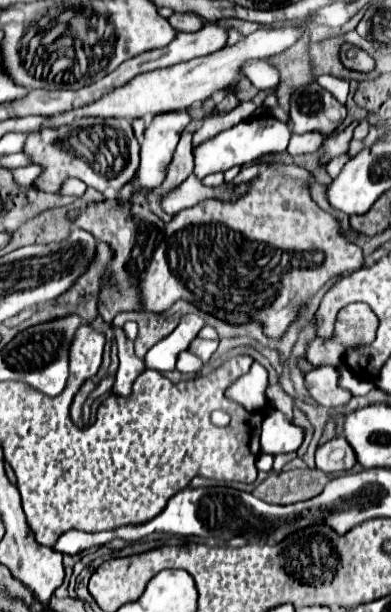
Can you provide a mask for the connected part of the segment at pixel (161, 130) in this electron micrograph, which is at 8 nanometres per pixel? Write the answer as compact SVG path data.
M168 111L168 113L160 113L154 117L152 125L144 131L144 143L140 147L140 171L134 183L128 183L126 187L122 187L122 191L118 193L118 199L130 199L134 189L150 189L150 187L158 187L162 183L162 179L166 177L166 165L170 163L170 155L174 153L174 147L178 145L178 139L182 135L182 131L186 129L186 125L192 121L190 111Z

